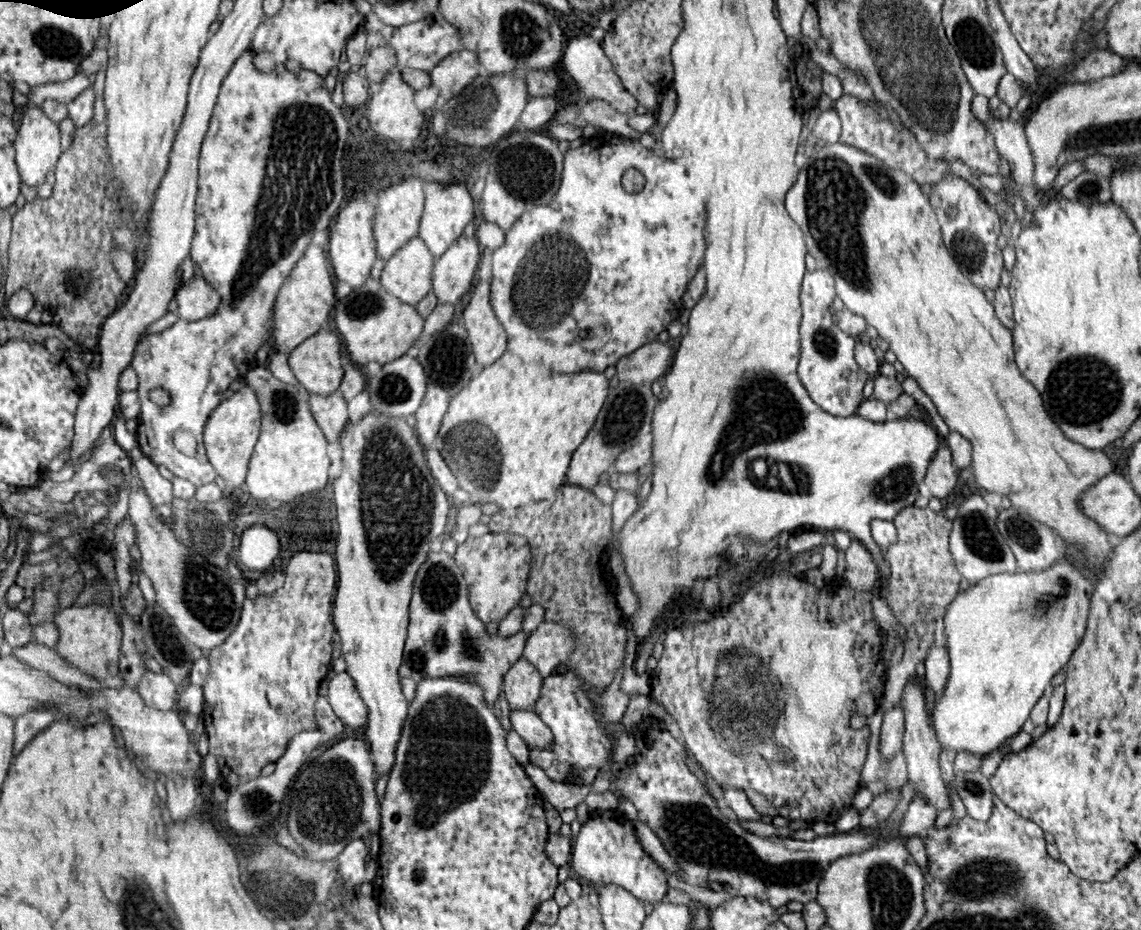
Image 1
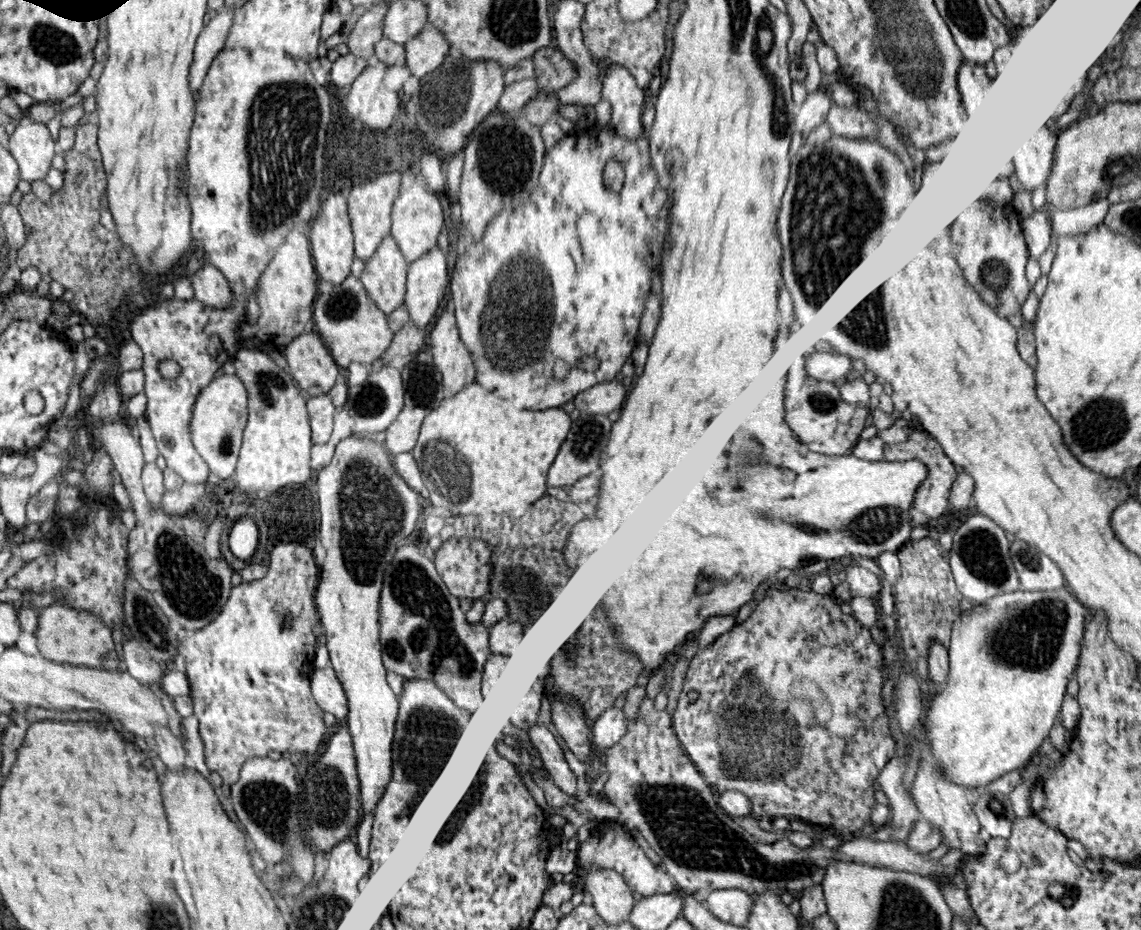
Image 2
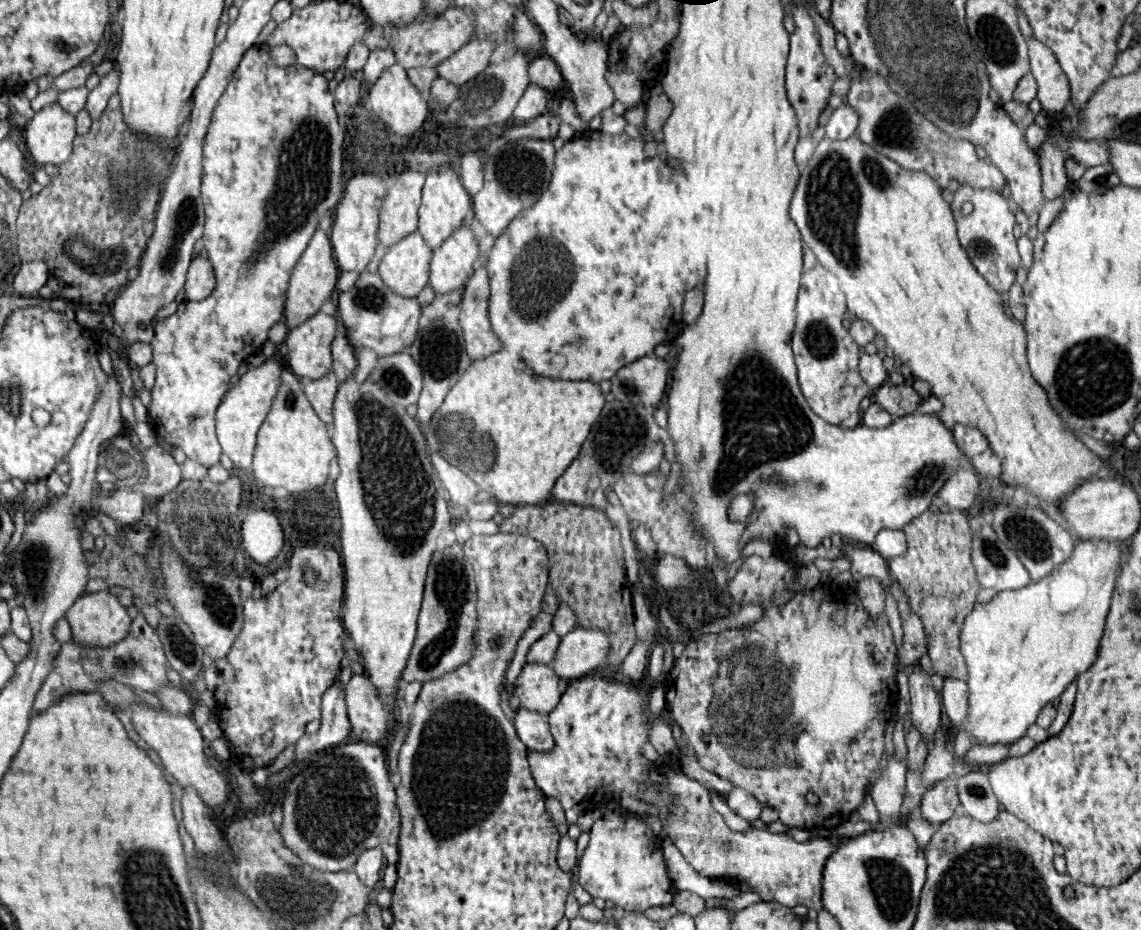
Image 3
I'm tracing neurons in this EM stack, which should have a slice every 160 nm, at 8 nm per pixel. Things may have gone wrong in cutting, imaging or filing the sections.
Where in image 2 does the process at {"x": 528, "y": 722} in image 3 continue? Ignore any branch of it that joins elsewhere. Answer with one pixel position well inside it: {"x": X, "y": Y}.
{"x": 551, "y": 752}

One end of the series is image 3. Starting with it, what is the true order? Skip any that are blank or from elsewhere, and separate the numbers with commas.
3, 1, 2

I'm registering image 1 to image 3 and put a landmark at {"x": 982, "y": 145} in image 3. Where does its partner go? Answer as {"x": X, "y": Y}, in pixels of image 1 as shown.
{"x": 971, "y": 150}

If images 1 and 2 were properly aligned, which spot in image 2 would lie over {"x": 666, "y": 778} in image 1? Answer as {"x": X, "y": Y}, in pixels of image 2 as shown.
{"x": 672, "y": 779}

